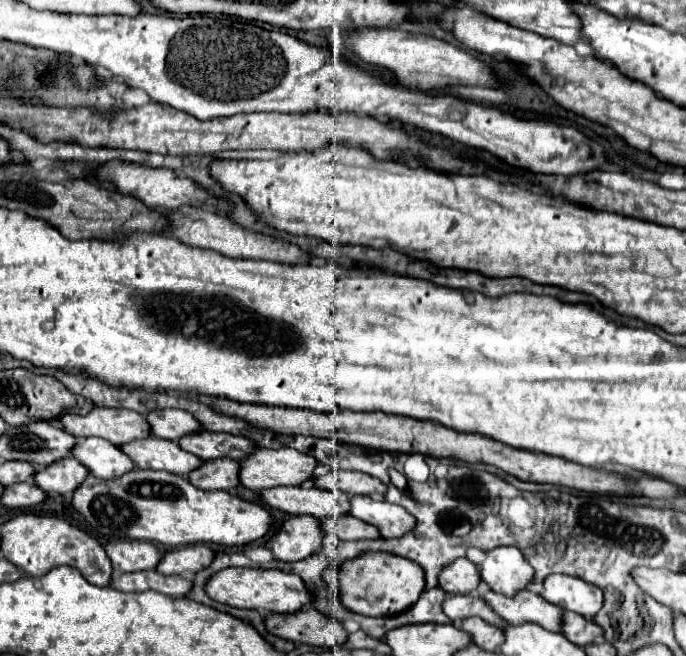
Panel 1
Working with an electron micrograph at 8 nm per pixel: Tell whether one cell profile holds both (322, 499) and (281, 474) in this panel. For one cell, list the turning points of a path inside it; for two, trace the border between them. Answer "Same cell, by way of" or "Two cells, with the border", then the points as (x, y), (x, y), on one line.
Two cells, with the border (259, 493), (261, 490), (267, 488), (274, 488), (277, 486), (298, 486), (309, 482)

